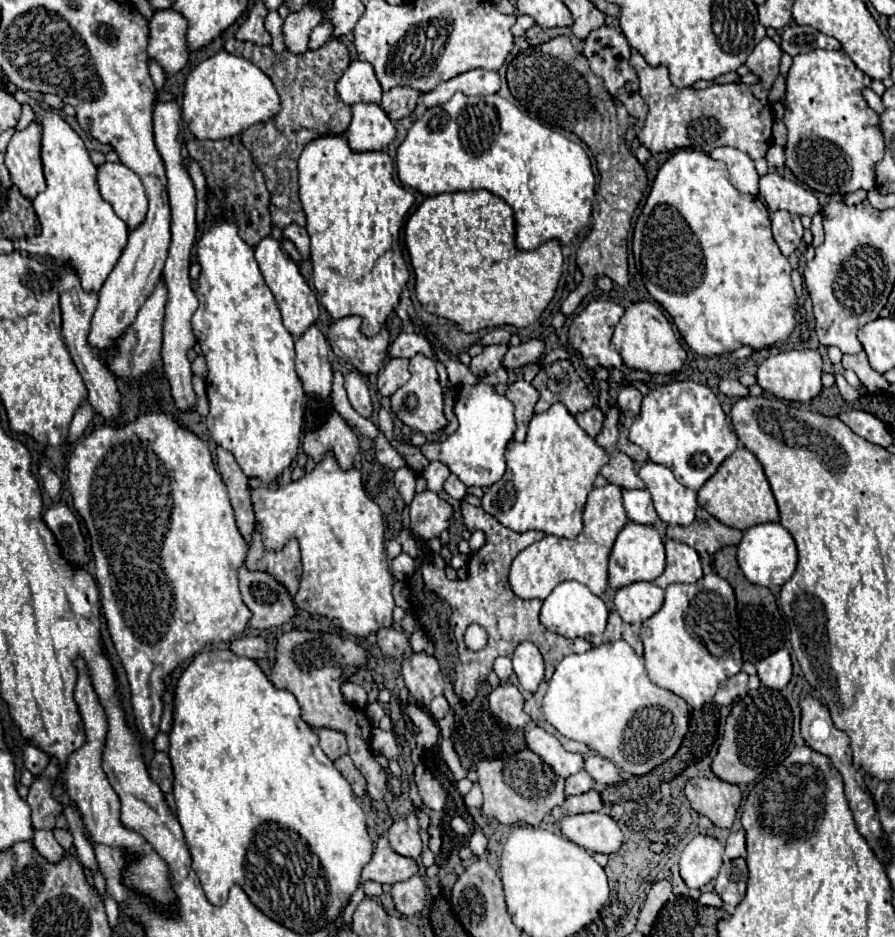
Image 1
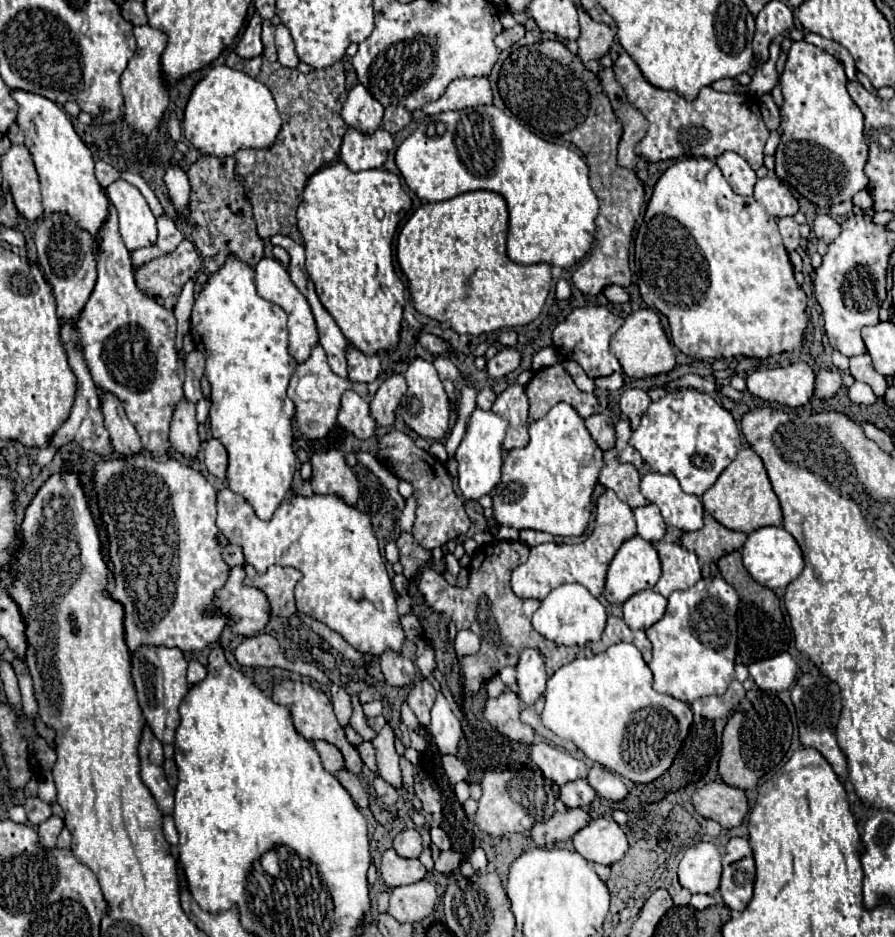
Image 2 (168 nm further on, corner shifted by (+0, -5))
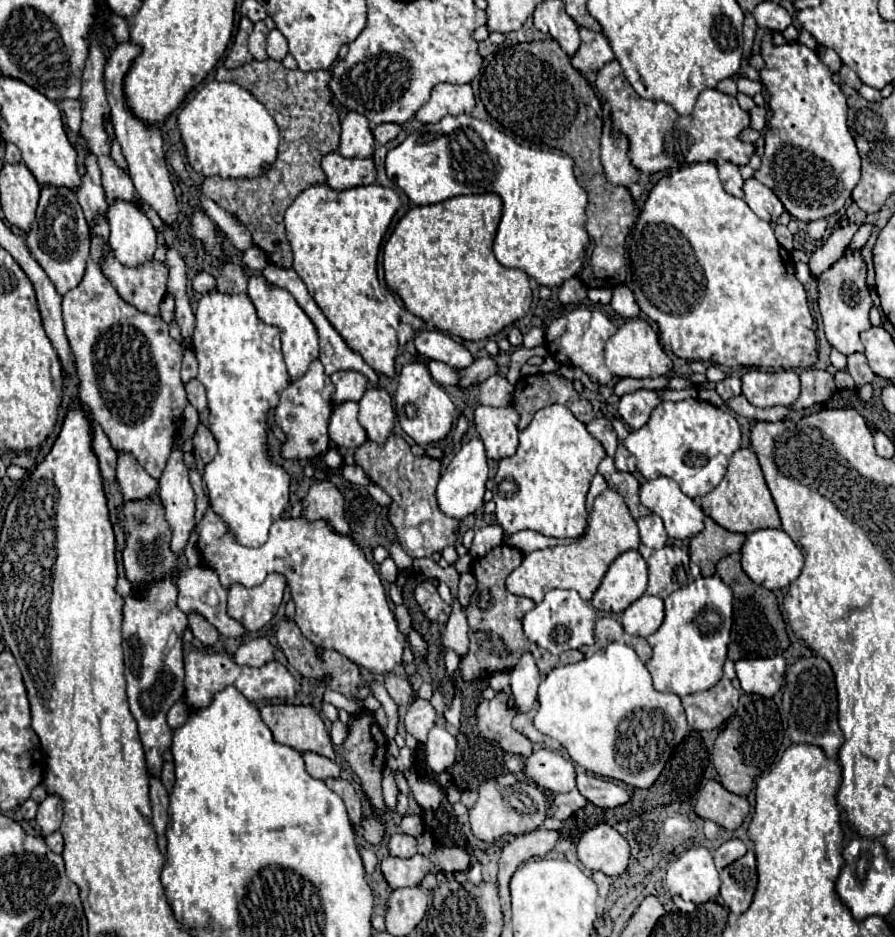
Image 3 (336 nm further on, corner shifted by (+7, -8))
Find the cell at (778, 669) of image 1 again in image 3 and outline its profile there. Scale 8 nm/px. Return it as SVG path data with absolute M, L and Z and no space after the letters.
M751 658L751 660L737 660L735 662L737 678L745 694L759 694L759 696L773 696L781 690L785 678L785 658Z

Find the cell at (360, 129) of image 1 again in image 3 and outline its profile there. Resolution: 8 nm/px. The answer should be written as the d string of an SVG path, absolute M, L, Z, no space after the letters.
M329 152L321 162L331 188L353 188L357 184L375 182L373 158L345 158L339 152Z

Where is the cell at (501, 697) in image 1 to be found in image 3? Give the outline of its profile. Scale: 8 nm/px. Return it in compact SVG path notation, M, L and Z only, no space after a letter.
M497 692L493 700L483 700L477 706L475 718L485 738L495 740L507 752L527 758L533 752L533 742L511 726L515 712L517 708L513 696L507 692Z

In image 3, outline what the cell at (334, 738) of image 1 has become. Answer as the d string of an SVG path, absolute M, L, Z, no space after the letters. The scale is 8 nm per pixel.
M305 752L303 758L305 758L307 772L313 778L319 778L319 780L339 778L339 766L333 760L329 760L329 758L321 756L321 754L315 754L315 752Z

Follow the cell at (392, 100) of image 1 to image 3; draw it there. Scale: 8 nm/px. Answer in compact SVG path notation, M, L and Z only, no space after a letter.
M389 122L389 124L379 124L379 126L373 130L373 136L375 136L375 140L377 140L379 144L387 144L387 142L393 140L399 132L401 132L401 126Z

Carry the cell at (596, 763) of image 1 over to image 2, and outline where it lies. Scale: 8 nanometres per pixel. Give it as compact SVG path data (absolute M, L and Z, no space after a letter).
M594 763L588 771L588 783L592 785L592 789L596 789L596 793L608 801L620 801L628 795L628 787L624 785L622 777L604 769L602 765Z

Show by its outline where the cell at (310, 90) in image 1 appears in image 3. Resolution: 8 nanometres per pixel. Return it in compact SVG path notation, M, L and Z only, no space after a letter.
M263 60L249 62L241 68L227 70L225 66L217 68L217 80L233 80L243 88L249 88L267 112L273 116L281 130L279 154L275 164L257 178L221 178L207 176L201 184L205 196L215 200L221 208L235 214L253 234L255 246L259 246L273 264L289 268L293 264L293 252L285 236L283 214L293 204L293 200L309 186L323 184L325 172L321 170L321 158L339 148L339 112L331 104L331 72L301 72L299 68L287 70L281 62Z

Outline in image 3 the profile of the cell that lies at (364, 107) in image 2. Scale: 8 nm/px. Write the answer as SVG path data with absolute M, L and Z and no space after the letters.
M349 110L341 122L341 146L339 152L347 158L367 158L373 154L373 134L363 114Z

